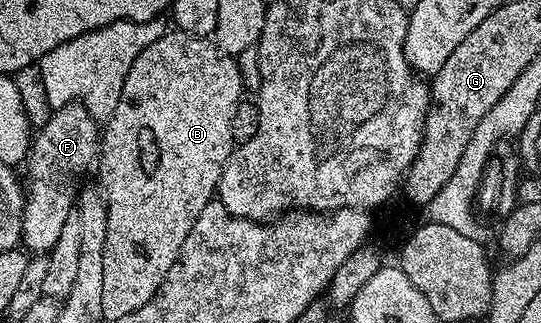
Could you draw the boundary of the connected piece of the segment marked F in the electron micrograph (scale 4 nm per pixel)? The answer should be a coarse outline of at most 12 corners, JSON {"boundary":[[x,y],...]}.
{"boundary":[[81,104],[33,135],[22,241],[42,254],[75,213],[100,126]]}

